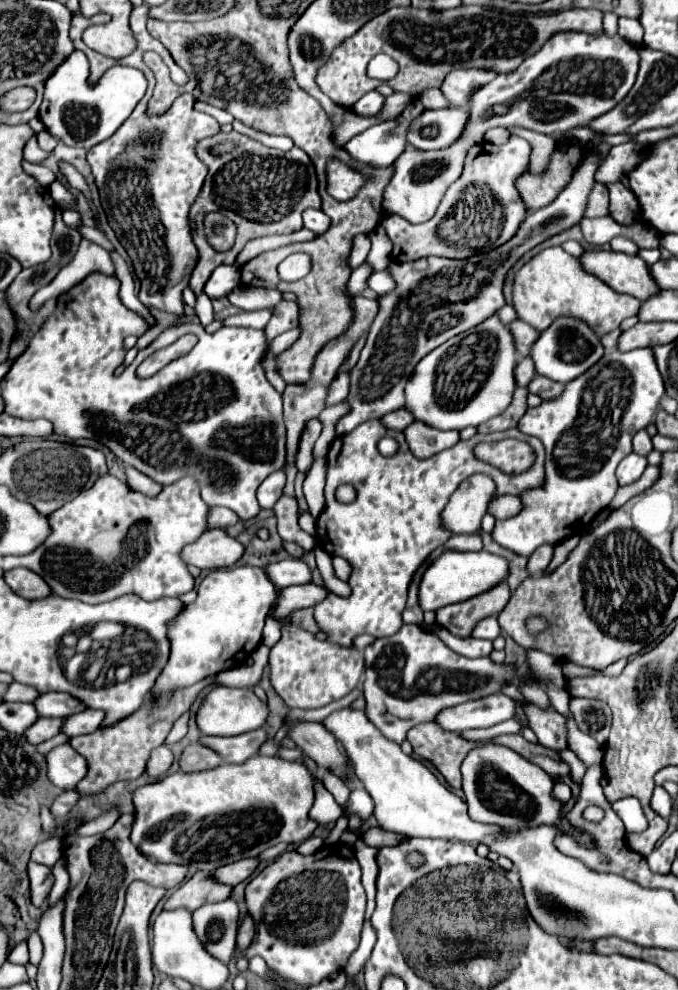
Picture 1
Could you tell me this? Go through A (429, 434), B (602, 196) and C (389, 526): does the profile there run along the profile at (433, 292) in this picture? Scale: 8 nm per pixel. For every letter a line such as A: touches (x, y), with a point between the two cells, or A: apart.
A: apart
B: touches (587, 199)
C: touches (359, 425)

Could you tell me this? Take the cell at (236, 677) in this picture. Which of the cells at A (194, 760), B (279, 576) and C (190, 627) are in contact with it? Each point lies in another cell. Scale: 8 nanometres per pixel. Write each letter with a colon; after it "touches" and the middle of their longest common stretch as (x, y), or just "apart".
A: apart
B: apart
C: touches (228, 668)

